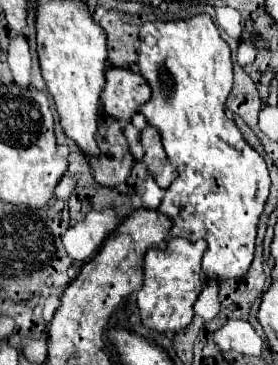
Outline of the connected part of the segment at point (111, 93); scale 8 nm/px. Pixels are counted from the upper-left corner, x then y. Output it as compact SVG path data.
M109 67L105 71L105 87L101 91L101 103L107 115L129 121L143 103L151 99L149 83L135 71L123 67Z

